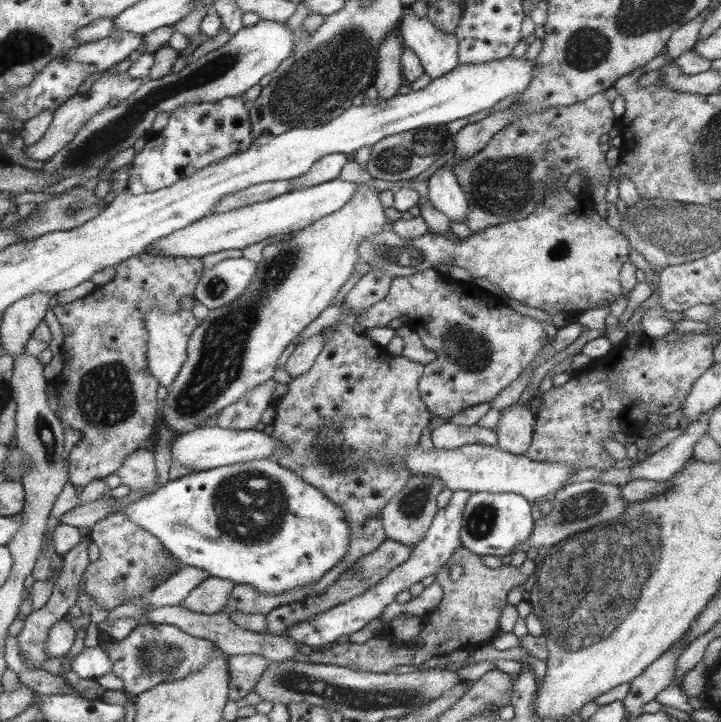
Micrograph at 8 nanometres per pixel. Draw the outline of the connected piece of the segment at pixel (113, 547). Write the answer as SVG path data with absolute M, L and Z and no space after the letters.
M121 512L108 513L108 518L99 522L95 534L101 556L90 565L82 589L110 610L122 605L124 600L147 594L179 570L158 537Z

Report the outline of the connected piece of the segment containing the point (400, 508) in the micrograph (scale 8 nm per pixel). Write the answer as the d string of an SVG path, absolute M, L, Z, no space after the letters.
M432 475L411 476L403 490L384 507L382 521L389 539L400 541L404 545L416 546L425 538L426 531L438 514L437 496L444 488L438 477Z

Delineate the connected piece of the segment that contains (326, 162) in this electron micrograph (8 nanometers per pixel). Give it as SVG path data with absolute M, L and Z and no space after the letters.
M345 154L323 156L306 175L300 175L295 179L291 179L291 190L300 190L301 188L308 188L338 179L346 162Z

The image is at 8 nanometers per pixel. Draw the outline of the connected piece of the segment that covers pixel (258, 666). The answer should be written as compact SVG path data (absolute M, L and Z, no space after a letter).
M257 654L232 655L228 658L231 699L240 700L240 698L248 696L269 664L270 661L266 656Z

